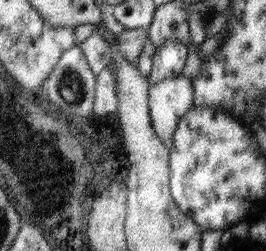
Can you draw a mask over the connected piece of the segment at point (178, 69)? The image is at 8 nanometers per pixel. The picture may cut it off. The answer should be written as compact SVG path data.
M176 39L166 40L166 43L157 48L154 69L148 77L150 83L180 76L180 73L186 69L186 61L188 61L186 43Z

